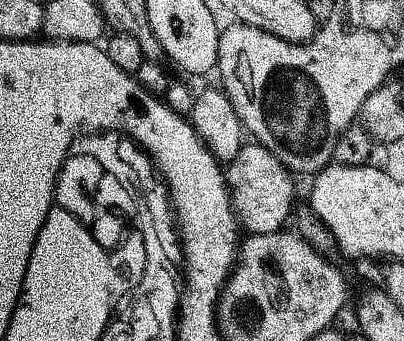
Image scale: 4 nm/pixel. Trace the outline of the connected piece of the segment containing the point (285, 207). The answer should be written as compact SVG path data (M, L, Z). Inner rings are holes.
M245 143L225 173L235 216L250 236L267 236L285 229L296 198L295 177L266 147Z

